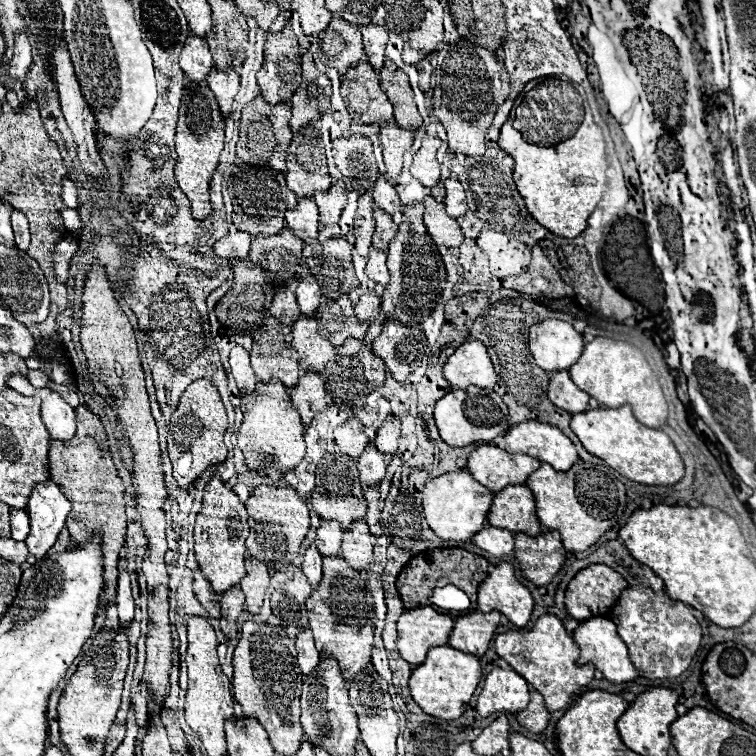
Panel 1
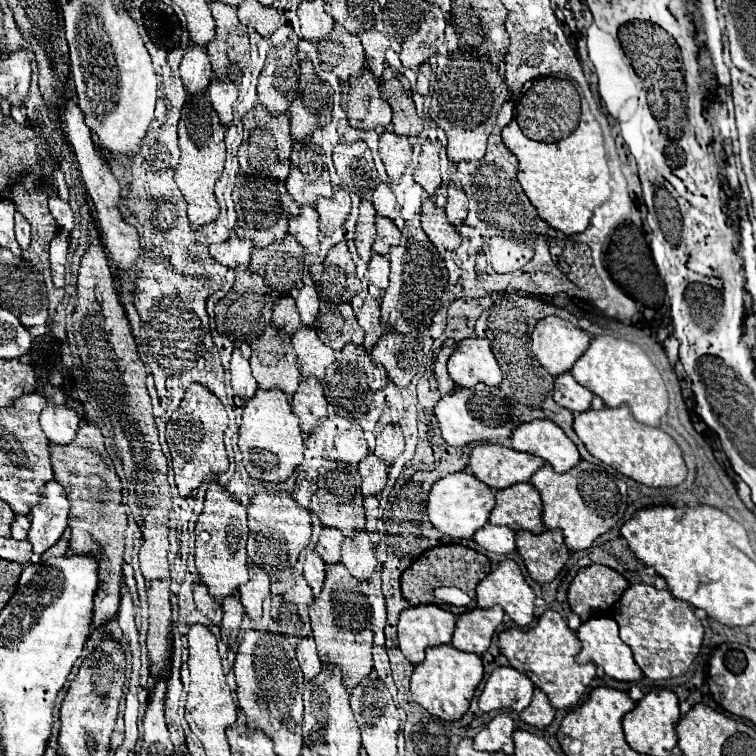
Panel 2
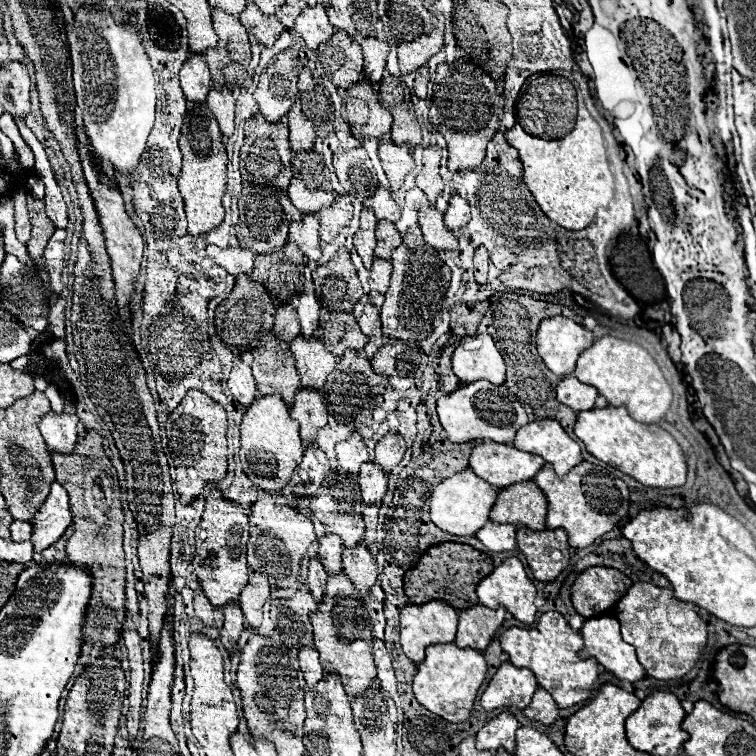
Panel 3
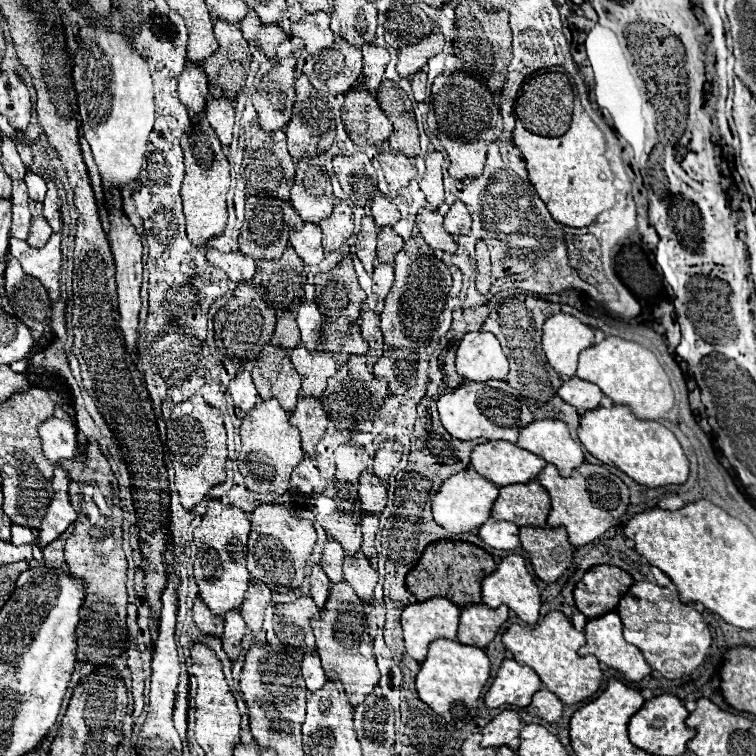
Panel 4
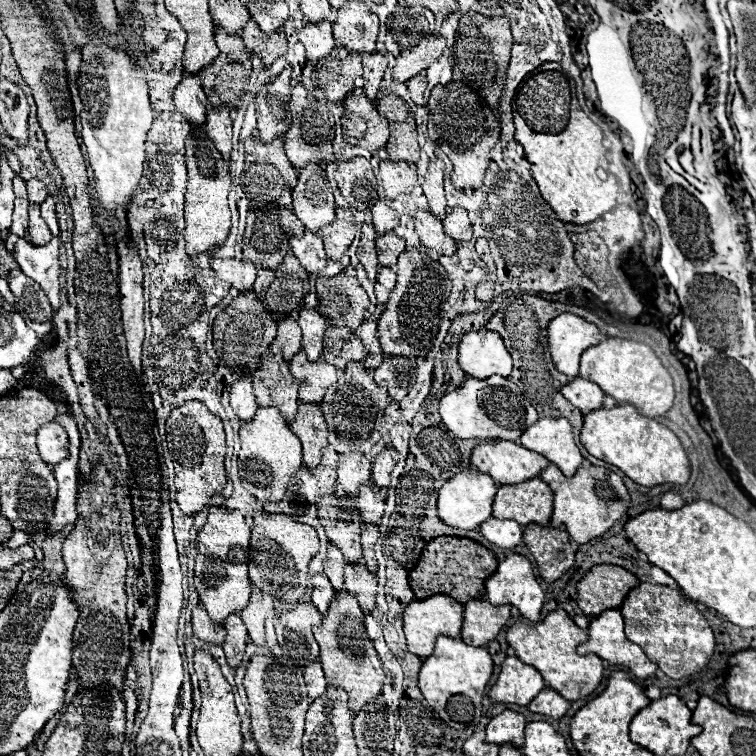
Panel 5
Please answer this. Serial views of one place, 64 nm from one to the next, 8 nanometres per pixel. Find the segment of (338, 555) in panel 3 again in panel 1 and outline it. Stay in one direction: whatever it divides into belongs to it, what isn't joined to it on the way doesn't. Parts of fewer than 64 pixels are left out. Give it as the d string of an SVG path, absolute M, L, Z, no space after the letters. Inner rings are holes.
M322 522L316 530L316 548L322 556L340 554L340 540L344 530L336 522Z

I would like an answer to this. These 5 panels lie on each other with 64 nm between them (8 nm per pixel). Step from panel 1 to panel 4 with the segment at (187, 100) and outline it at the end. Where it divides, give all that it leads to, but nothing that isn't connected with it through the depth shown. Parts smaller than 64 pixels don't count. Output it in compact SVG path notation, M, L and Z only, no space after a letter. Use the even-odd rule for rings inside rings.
M204 114L192 116L192 126L182 136L180 144L184 150L184 166L186 166L186 176L182 182L186 234L194 246L206 246L208 240L220 236L228 224L228 206L226 206L226 192L230 188L228 160Z

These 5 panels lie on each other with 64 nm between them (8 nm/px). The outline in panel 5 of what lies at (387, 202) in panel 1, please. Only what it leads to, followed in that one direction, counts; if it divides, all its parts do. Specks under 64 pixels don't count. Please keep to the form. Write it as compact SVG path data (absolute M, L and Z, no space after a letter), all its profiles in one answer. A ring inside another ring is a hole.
M378 200L374 206L372 206L372 224L380 234L386 234L390 230L394 230L398 224L400 224L400 214L392 208L388 208L382 200Z

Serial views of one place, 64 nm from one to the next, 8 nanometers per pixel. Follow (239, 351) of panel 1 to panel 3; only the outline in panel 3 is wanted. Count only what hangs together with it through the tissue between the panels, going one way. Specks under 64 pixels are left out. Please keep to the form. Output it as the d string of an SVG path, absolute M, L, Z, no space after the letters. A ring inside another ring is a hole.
M238 360L238 364L232 368L232 374L228 378L228 388L232 396L238 400L238 404L246 408L252 404L252 400L256 400L256 382L252 378L252 370L242 360Z

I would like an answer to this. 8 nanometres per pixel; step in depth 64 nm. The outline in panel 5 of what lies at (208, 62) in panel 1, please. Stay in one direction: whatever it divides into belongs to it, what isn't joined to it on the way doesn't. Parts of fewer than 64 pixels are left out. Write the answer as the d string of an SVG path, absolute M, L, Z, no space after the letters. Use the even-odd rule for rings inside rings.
M198 74L182 78L182 82L174 90L174 104L190 124L202 126L206 122L206 112L210 102L202 90Z

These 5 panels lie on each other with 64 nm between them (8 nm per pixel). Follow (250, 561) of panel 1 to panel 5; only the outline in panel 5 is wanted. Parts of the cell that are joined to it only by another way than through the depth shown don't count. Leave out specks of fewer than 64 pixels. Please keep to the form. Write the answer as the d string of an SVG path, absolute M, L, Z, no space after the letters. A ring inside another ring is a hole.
M254 590L250 596L250 604L248 608L240 614L244 624L248 626L248 634L252 638L252 642L256 646L266 646L266 634L264 634L264 620L268 616L268 612L274 610L272 604L272 596L268 596L266 592Z

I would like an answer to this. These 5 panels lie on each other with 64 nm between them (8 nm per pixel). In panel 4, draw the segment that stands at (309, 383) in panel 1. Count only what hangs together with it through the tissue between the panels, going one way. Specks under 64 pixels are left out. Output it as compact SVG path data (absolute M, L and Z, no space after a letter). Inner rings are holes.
M298 398L296 410L290 416L290 424L298 428L302 436L302 448L306 456L316 456L316 444L326 432L326 412L322 410L322 402L318 398Z

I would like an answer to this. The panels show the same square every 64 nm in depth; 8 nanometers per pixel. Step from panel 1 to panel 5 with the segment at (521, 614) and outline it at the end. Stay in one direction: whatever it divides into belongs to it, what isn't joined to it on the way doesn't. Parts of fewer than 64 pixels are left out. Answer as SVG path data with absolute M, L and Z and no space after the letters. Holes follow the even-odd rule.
M508 554L486 582L486 596L494 606L510 604L532 622L540 620L544 590L534 576L534 568L526 556Z

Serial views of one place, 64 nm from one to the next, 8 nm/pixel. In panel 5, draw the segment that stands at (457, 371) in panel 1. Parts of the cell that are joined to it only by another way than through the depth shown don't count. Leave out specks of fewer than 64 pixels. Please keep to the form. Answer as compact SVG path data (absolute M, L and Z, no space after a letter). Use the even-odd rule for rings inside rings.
M492 330L468 332L460 342L458 362L468 376L478 380L494 374L510 376L512 372L512 356L500 334Z

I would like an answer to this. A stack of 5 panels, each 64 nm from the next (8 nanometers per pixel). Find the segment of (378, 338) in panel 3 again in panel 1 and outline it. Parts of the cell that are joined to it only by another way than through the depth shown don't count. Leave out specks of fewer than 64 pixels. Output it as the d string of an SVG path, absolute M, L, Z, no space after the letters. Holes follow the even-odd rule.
M376 292L362 294L354 312L360 322L368 322L368 324L374 324L374 322L382 324L384 322L384 316L380 312L380 296Z

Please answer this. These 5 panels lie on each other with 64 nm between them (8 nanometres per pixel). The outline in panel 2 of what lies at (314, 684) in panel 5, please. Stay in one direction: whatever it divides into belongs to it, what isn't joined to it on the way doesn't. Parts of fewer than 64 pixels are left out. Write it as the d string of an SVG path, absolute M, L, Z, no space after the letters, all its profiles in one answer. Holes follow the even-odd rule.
M310 636L302 638L300 644L296 646L296 652L298 652L298 662L300 662L300 668L304 672L304 678L306 680L312 680L318 676L322 664L318 660L318 654L316 654L316 644Z

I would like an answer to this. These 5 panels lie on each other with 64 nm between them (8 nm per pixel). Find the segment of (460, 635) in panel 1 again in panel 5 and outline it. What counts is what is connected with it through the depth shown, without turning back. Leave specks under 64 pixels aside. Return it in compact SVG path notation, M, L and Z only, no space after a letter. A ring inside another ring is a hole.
M470 600L464 604L462 640L470 646L486 646L510 620L510 606L492 606L488 600Z

